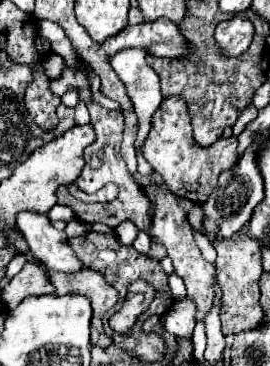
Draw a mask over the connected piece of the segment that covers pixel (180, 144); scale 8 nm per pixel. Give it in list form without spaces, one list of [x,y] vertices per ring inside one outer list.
[[[167,98],[161,102],[159,110],[153,114],[151,132],[141,146],[143,158],[151,164],[151,168],[163,176],[167,188],[183,196],[195,204],[207,200],[207,194],[217,186],[217,178],[223,170],[231,170],[237,162],[237,138],[219,138],[219,142],[209,148],[201,148],[193,140],[191,118],[187,114],[187,104],[181,98]]]

